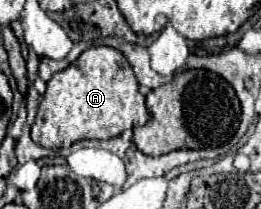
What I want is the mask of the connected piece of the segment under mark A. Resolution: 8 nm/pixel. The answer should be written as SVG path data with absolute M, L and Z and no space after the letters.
M99 45L83 51L67 69L47 81L31 139L47 149L63 149L81 139L111 139L149 121L135 73L119 49Z

